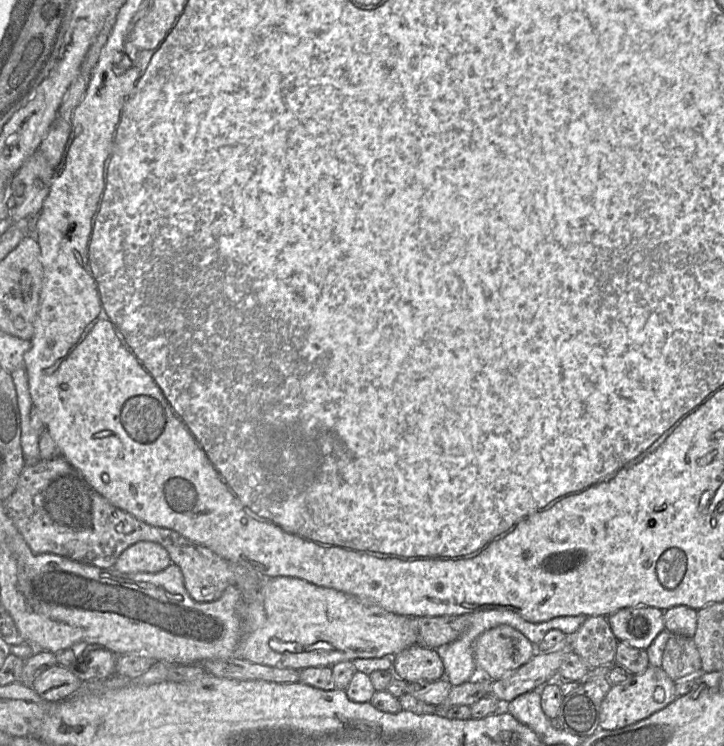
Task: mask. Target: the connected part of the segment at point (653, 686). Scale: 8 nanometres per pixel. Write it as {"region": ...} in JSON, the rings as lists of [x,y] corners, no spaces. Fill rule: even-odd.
{"region":[[[649,665],[642,673],[634,674],[625,682],[611,686],[601,703],[599,729],[616,730],[639,722],[663,709],[677,697],[675,681],[662,667]]]}

